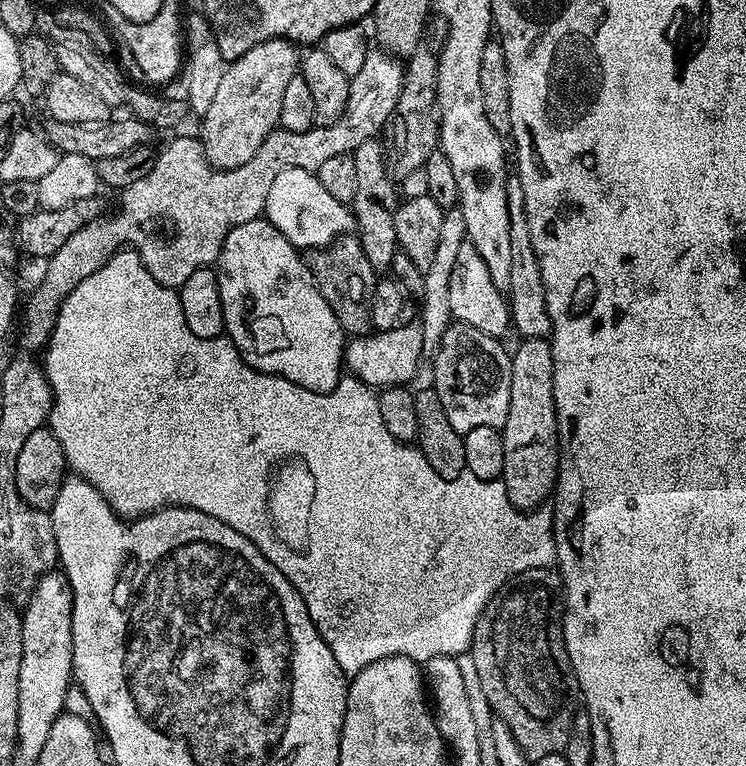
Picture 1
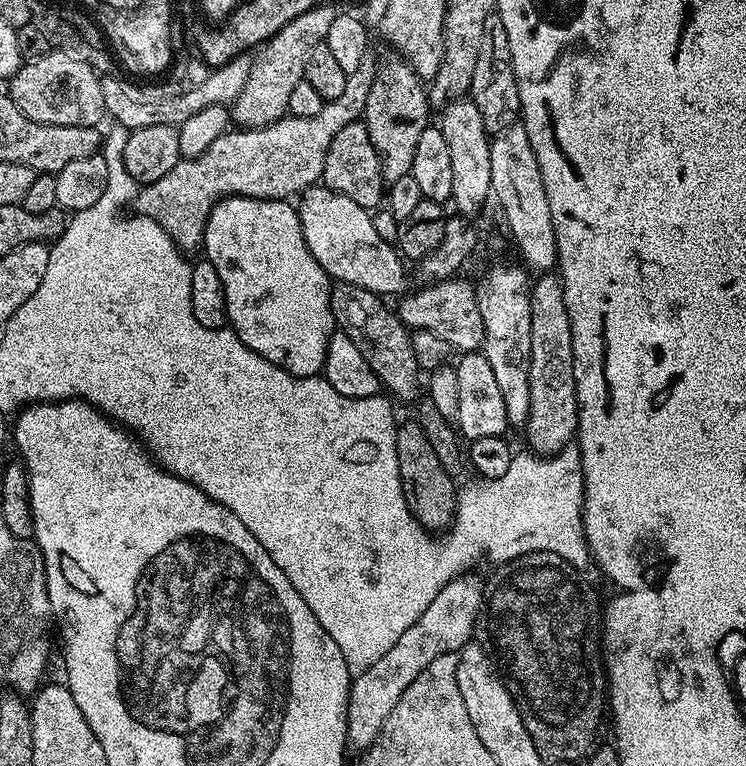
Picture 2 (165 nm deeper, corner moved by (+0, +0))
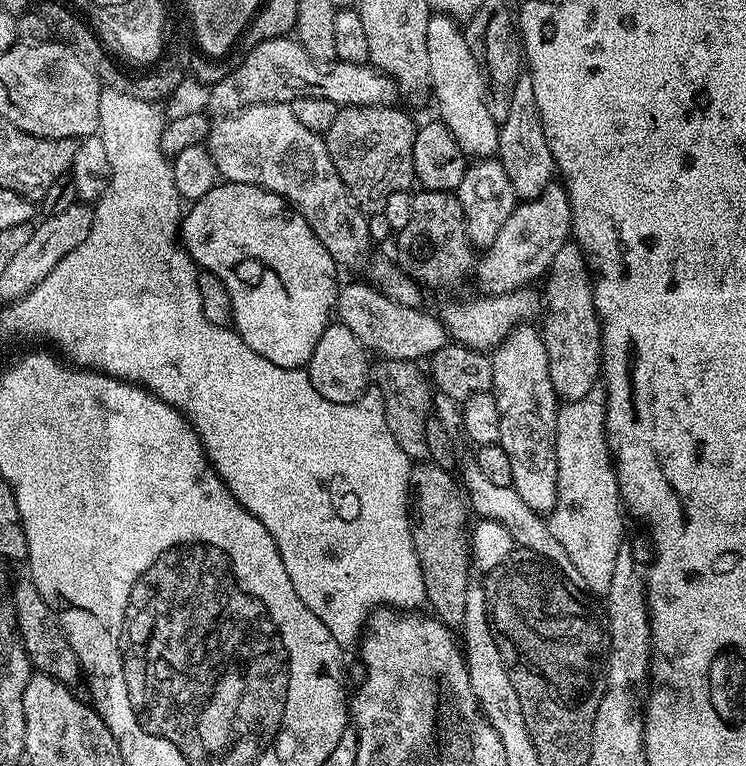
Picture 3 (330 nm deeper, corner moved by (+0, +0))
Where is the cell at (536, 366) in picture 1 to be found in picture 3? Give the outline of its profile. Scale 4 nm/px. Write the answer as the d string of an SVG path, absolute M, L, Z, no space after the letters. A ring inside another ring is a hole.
M569 242L554 254L554 262L550 262L543 284L542 335L548 355L550 382L561 401L577 400L597 387L601 375L600 319L592 297L592 274L579 244Z

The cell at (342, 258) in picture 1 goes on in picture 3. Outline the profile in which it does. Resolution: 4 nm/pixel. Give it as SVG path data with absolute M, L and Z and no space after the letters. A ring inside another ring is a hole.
M377 359L374 364L374 388L384 403L386 426L398 446L407 454L409 461L420 462L427 457L426 424L433 415L434 389L419 363L411 360Z

